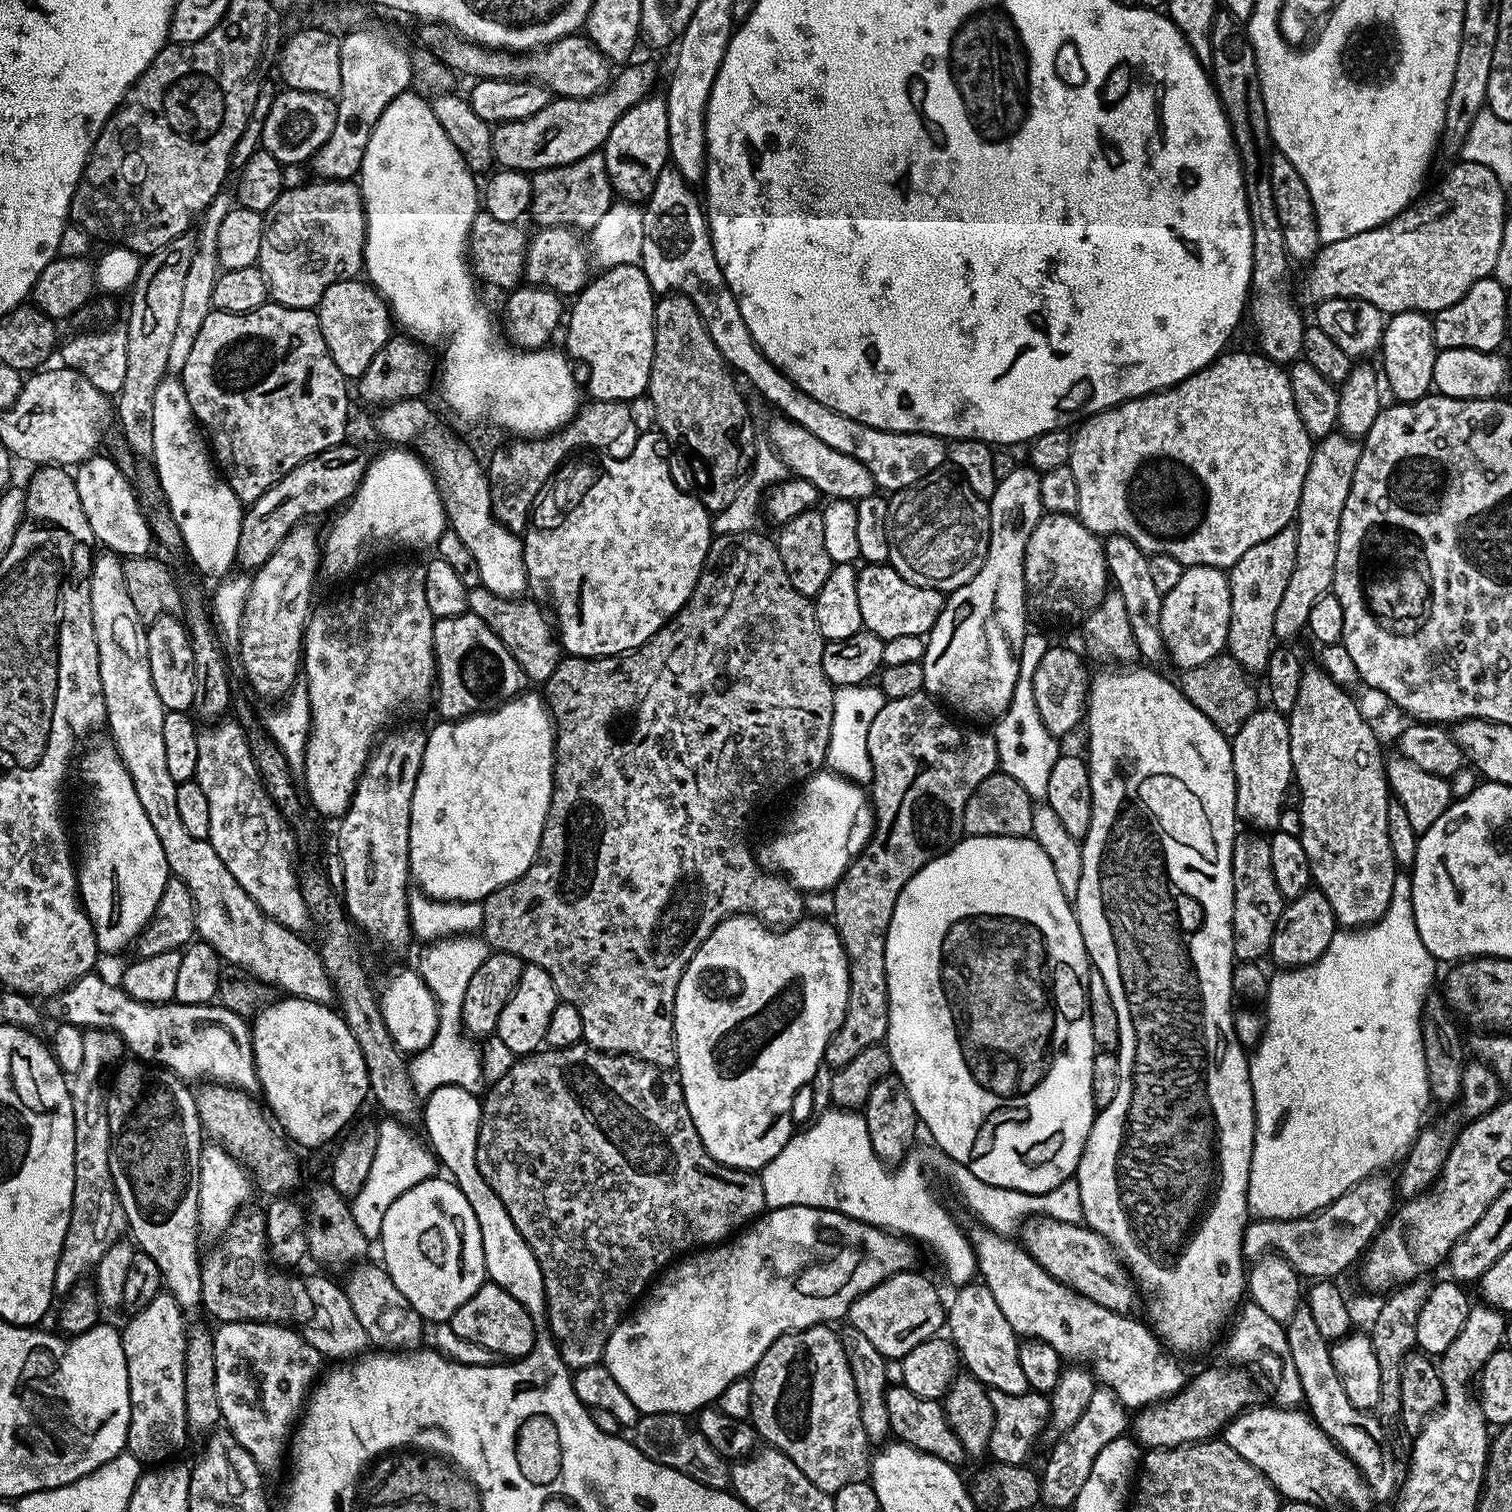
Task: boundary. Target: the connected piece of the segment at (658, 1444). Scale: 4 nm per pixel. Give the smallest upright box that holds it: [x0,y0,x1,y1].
[630,1414,730,1489]

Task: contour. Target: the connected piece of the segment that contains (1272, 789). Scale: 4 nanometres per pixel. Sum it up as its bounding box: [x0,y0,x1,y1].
[1231,708,1294,832]

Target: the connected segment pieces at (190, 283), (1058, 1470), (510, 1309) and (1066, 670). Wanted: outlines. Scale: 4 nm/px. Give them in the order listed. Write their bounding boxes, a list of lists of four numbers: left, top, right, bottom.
[[167,190,233,377],[1040,1386,1129,1510],[451,1282,535,1358],[1034,646,1090,738]]

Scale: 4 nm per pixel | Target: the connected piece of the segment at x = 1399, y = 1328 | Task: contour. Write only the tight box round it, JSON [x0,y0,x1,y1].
[1368,1276,1433,1421]

